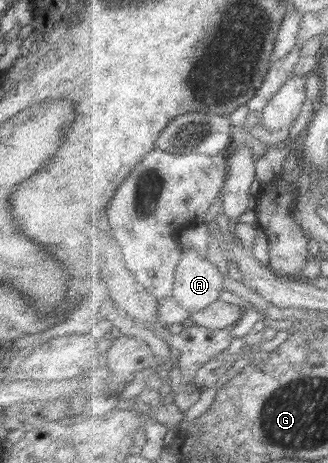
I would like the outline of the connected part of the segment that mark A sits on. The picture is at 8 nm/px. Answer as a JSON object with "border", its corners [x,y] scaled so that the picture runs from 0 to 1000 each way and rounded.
{"border":[[[570,538],[543,579],[530,641],[585,680],[671,650],[692,596],[625,553]]]}

